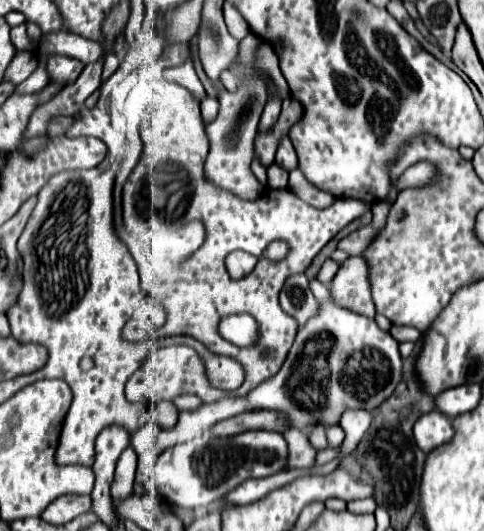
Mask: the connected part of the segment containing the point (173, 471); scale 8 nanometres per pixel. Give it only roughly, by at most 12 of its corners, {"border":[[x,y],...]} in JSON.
{"border":[[277,432],[163,450],[165,500],[197,508],[285,468]]}

